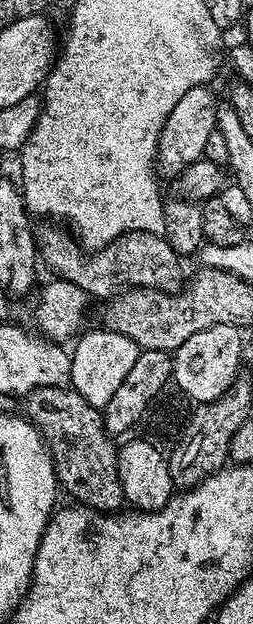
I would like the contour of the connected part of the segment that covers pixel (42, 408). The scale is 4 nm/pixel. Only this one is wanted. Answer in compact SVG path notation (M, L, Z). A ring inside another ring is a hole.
M39 387L31 391L23 403L28 422L40 430L45 445L52 452L59 486L63 490L65 487L80 502L77 504L81 508L119 512L126 500L119 480L118 447L104 427L101 408L87 403L78 392L63 387Z

